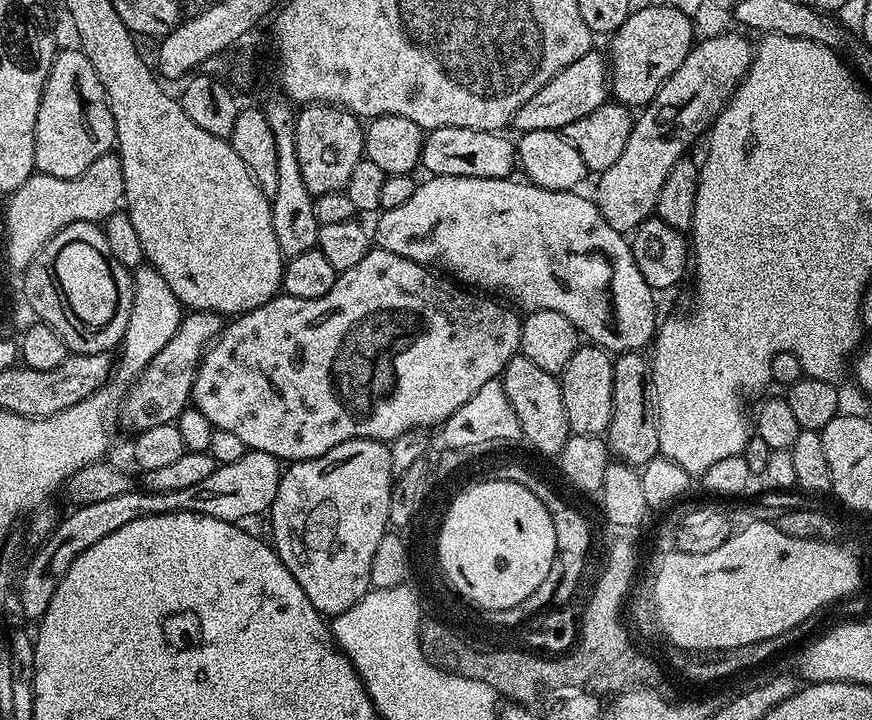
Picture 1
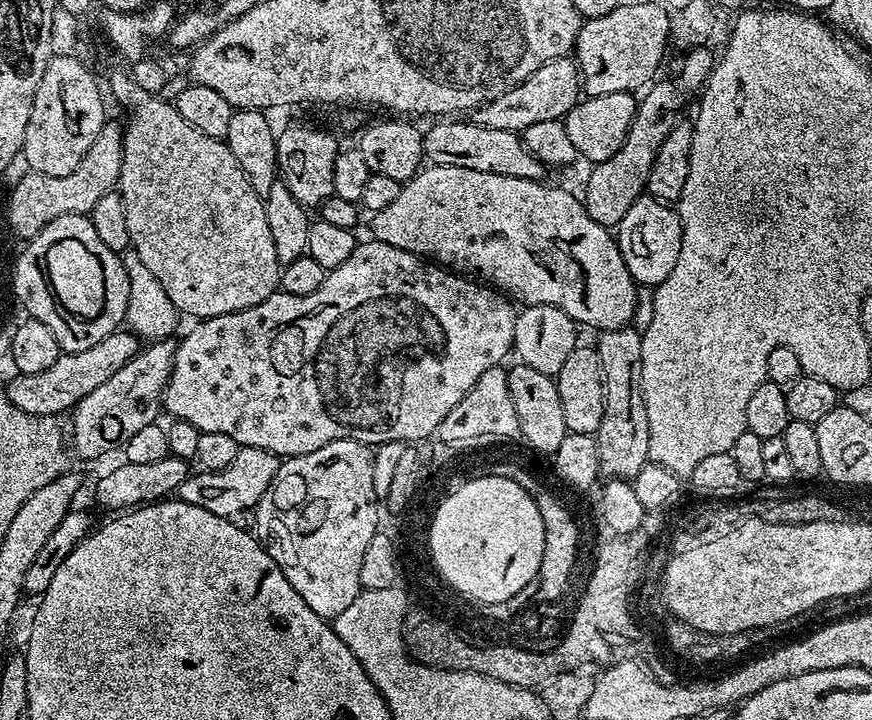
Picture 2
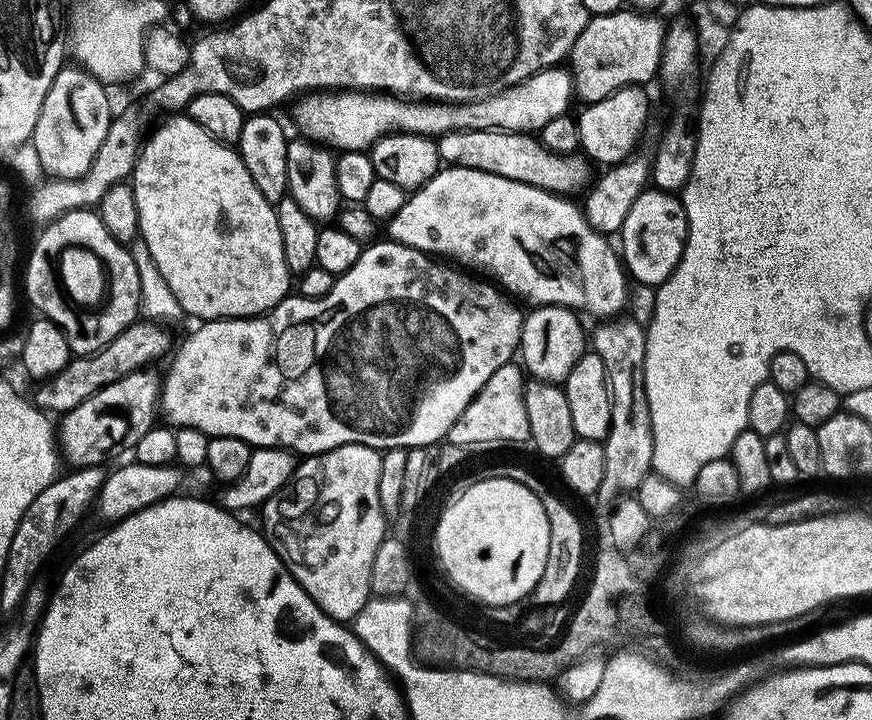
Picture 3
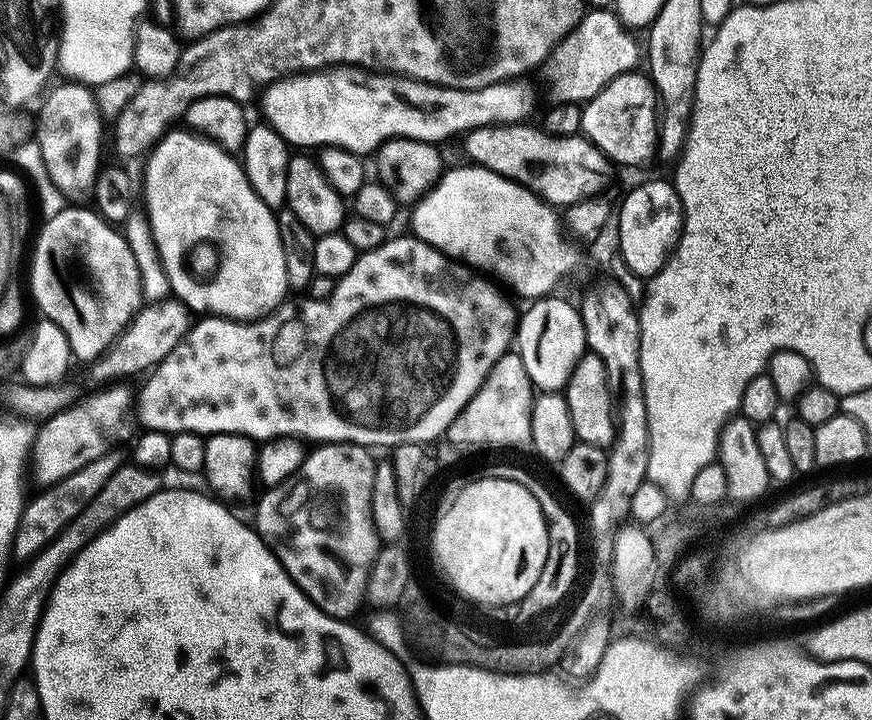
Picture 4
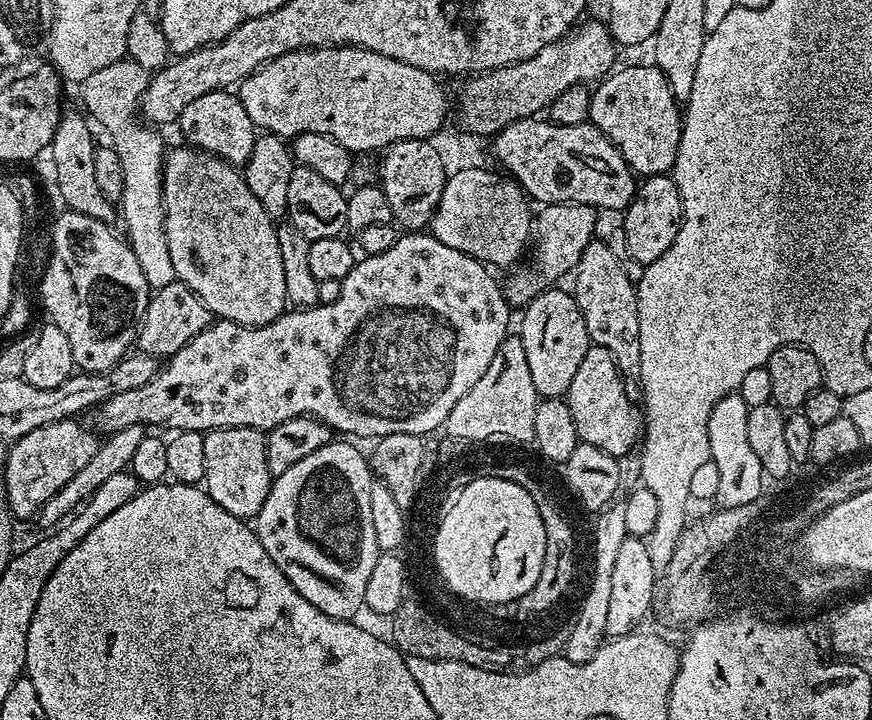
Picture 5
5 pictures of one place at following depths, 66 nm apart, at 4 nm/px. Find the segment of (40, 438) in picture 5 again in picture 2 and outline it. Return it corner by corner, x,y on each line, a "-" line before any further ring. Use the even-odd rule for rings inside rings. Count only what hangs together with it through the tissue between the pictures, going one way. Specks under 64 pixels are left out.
165,338
160,341
151,343
148,349
139,351
129,364
122,366
122,370
118,370
118,374
114,374
114,378
110,378
110,382
102,382
102,386
98,386
98,390
94,390
94,394
86,394
86,398
82,398
82,402
78,402
76,407
70,413
72,419
72,436
70,432
70,444
76,447
76,452
84,460
96,460
99,456
104,456
107,452
119,449
121,446
128,444
130,438
134,438
134,434
138,434
138,430
142,430
146,426
157,423
156,416
162,412
162,405
166,400
168,391
168,381
172,379
173,365
176,362
177,341
172,338

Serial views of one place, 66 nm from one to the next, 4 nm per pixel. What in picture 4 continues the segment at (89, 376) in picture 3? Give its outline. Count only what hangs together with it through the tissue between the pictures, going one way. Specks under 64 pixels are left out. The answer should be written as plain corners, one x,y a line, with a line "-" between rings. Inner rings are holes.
165,298
159,302
148,302
141,307
132,323
121,332
115,344
91,365
92,376
102,382
114,382
122,376
132,376
135,372
151,370
163,362
166,354
179,340
183,340
190,327
189,309
175,298

